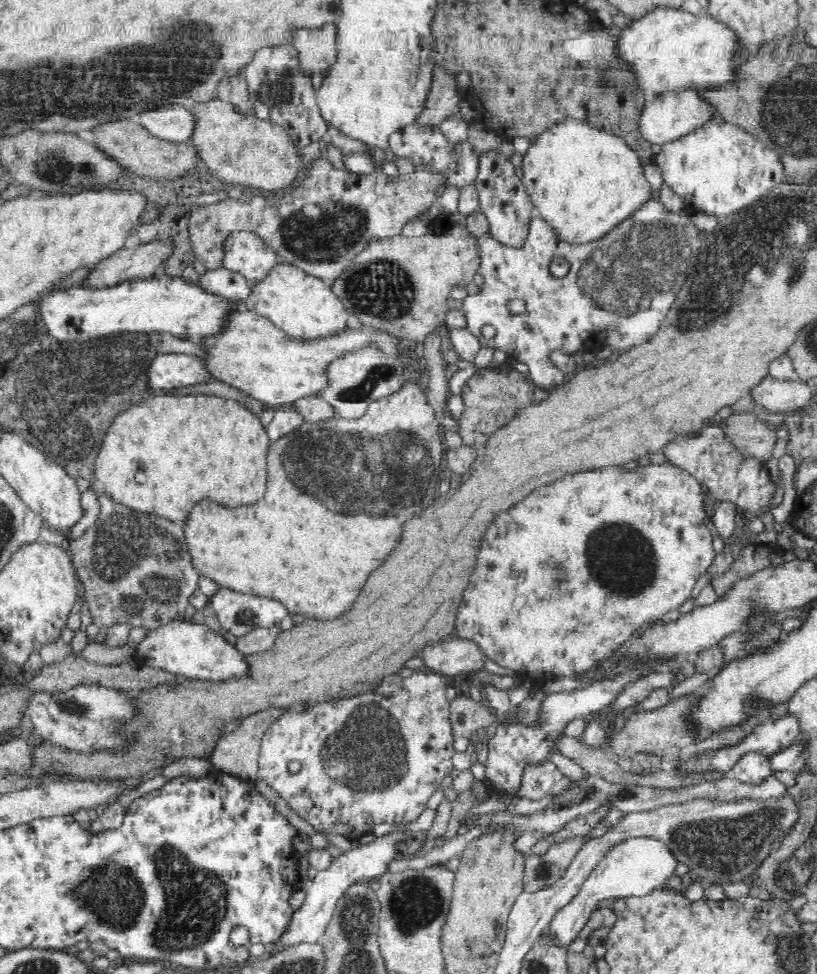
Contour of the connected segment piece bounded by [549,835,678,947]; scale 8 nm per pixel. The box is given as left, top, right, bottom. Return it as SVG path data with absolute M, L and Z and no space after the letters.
M635 836L613 846L590 872L582 884L580 894L566 904L550 922L550 937L564 947L570 946L580 930L587 924L592 912L606 902L620 897L639 897L650 894L674 876L678 859L666 843L652 836Z

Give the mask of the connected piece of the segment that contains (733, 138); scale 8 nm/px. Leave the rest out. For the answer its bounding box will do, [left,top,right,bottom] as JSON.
[652,120,785,216]

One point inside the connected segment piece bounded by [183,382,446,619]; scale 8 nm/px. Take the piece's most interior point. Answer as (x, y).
(340, 490)

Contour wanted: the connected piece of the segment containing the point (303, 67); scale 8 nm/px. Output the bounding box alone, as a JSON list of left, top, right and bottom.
[287,23,336,78]

